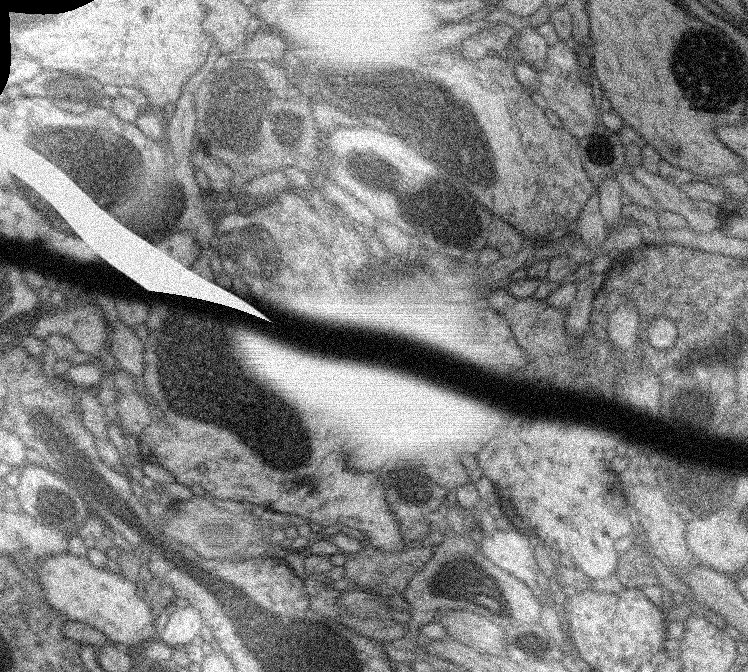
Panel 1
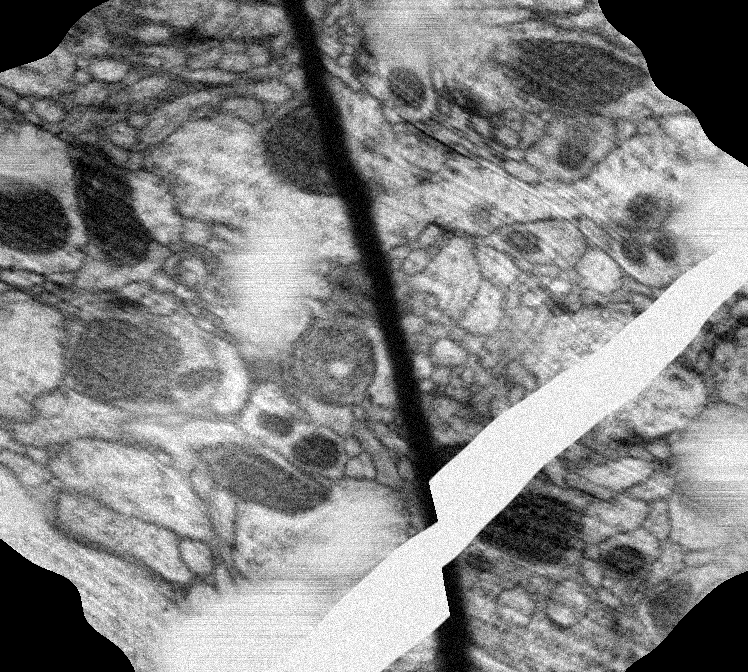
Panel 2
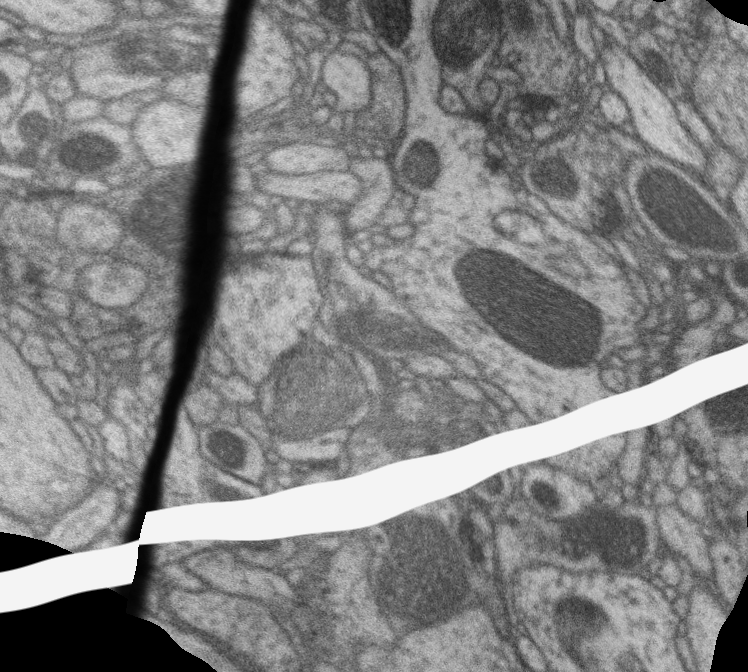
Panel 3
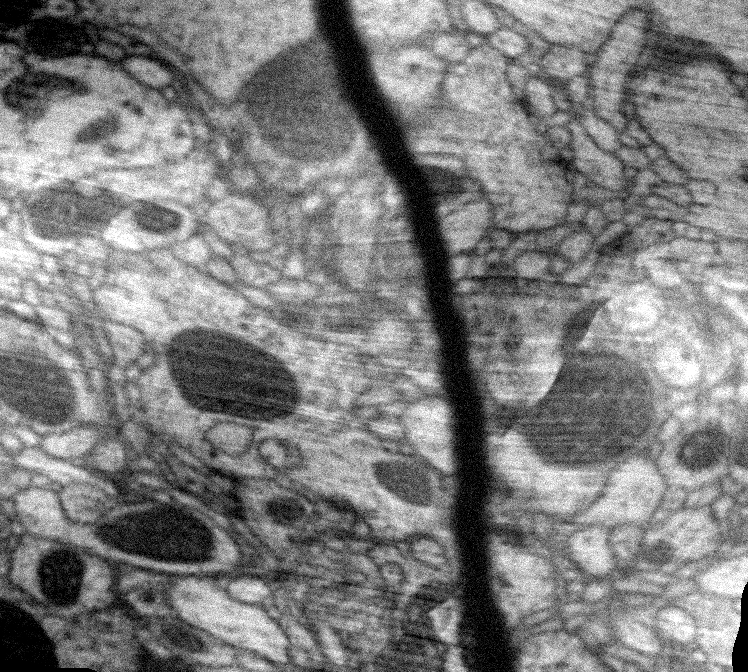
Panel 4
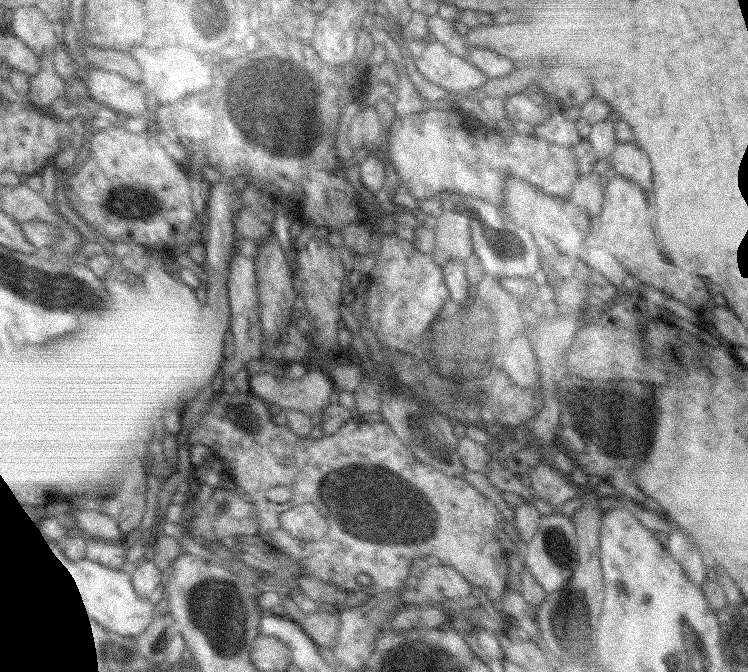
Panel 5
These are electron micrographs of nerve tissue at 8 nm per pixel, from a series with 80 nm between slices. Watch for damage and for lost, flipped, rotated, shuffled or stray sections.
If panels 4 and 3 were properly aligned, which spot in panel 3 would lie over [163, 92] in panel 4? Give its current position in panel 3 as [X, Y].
[527, 632]

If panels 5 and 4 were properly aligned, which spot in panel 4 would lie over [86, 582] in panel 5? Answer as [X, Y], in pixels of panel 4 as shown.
[271, 646]

